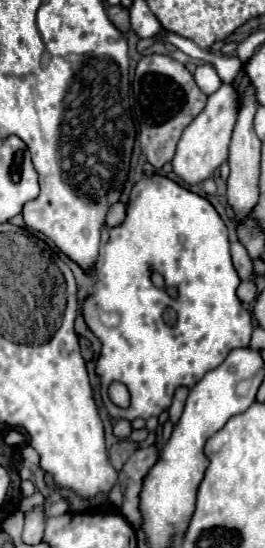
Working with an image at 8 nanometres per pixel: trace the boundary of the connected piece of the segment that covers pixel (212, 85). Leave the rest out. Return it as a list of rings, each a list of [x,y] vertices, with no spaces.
[[[200,65],[194,73],[194,79],[196,79],[198,87],[202,89],[202,93],[206,93],[206,95],[212,95],[222,85],[222,81],[212,65]]]

